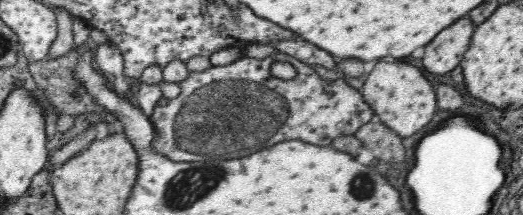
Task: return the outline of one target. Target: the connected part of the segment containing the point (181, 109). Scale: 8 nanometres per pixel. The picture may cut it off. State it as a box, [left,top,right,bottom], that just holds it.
[150,51,376,162]

